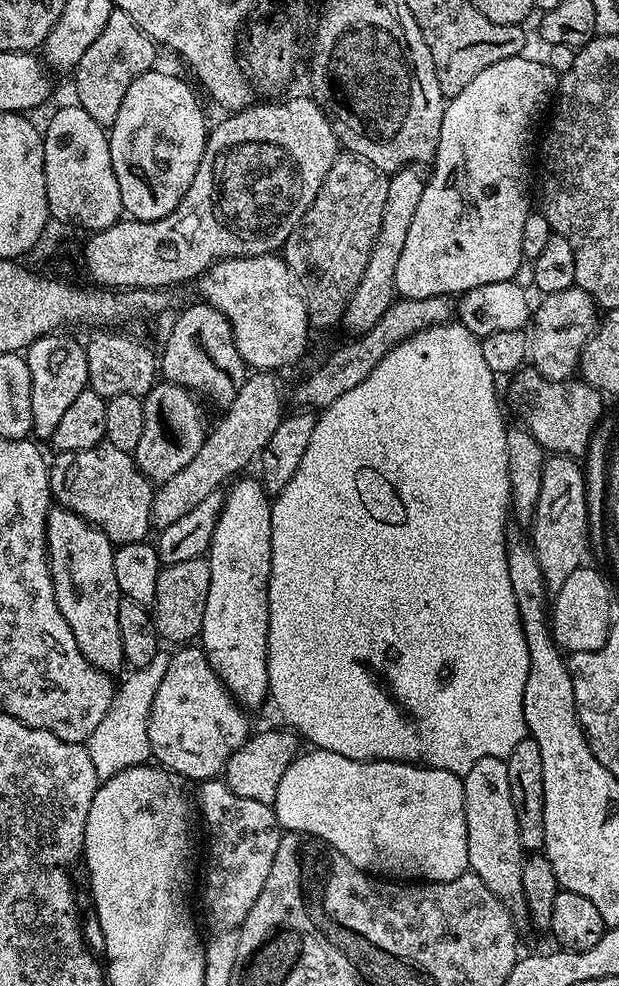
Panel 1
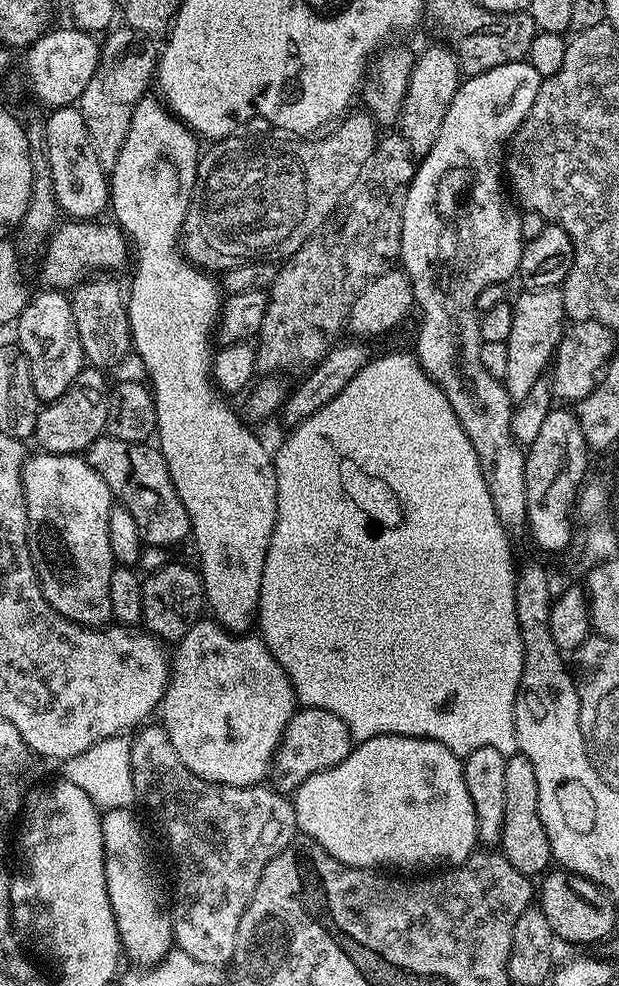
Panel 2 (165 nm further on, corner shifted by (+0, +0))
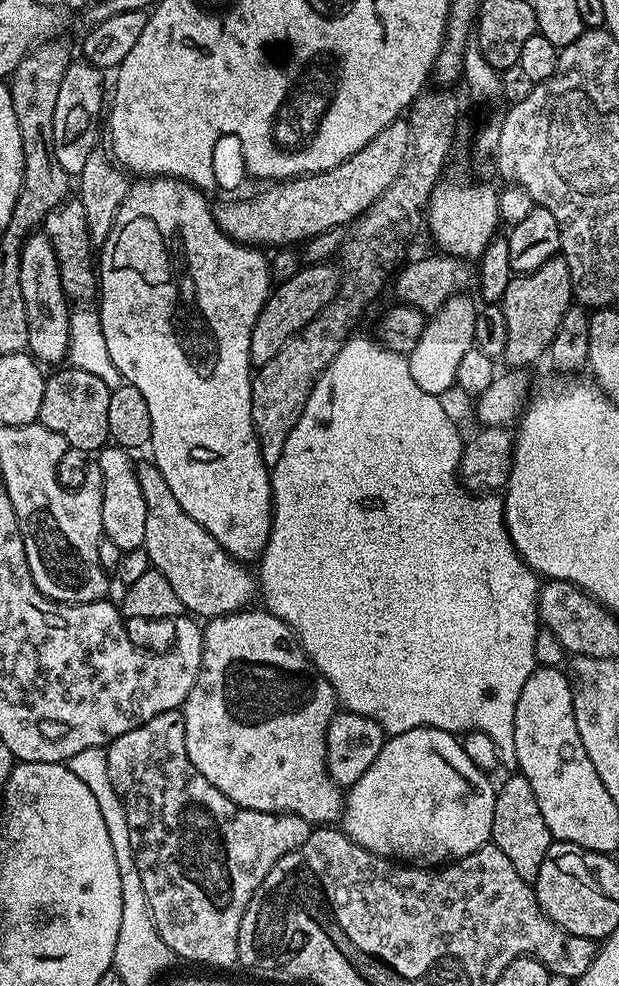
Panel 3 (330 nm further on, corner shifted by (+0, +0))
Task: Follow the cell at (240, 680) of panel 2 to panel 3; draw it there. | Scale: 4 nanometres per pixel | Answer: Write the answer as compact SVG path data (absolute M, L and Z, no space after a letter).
M241 610L225 616L213 616L203 625L204 649L201 652L198 678L194 682L190 694L184 700L182 709L184 729L186 730L186 754L190 758L190 762L194 762L198 774L202 774L202 778L206 778L206 782L218 786L218 790L222 790L222 794L226 794L226 798L230 798L238 806L259 812L289 812L313 826L331 825L335 821L332 819L335 816L337 819L342 812L342 789L340 785L332 781L332 775L328 772L328 763L326 762L326 730L332 717L338 711L336 691L330 686L328 679L316 671L315 666L304 653L304 649L300 647L296 635L292 633L291 628L286 626L286 622L282 622L267 610L252 611Z

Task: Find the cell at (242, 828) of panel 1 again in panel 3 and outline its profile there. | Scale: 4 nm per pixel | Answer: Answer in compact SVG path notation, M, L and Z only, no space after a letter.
M180 710L158 714L154 718L150 718L150 722L146 722L134 730L126 730L126 734L114 738L106 748L106 770L110 774L110 786L114 786L114 794L118 794L118 798L122 802L122 810L126 810L126 826L130 826L130 846L138 866L138 878L142 878L142 890L146 890L146 902L150 906L152 921L162 942L166 942L166 946L170 946L173 957L180 959L181 956L182 959L189 960L192 964L205 964L208 968L228 968L231 964L235 965L238 961L238 926L242 922L242 914L246 910L254 890L258 890L258 886L262 886L262 878L266 878L266 874L270 874L270 870L274 866L274 862L278 862L278 858L290 854L290 850L294 850L298 846L302 846L302 842L306 842L306 838L312 833L313 825L289 812L259 812L238 806L230 798L226 798L226 794L222 794L222 790L218 790L218 786L206 782L206 778L202 778L202 774L198 774L194 762L190 762L190 758L186 754L184 713Z

